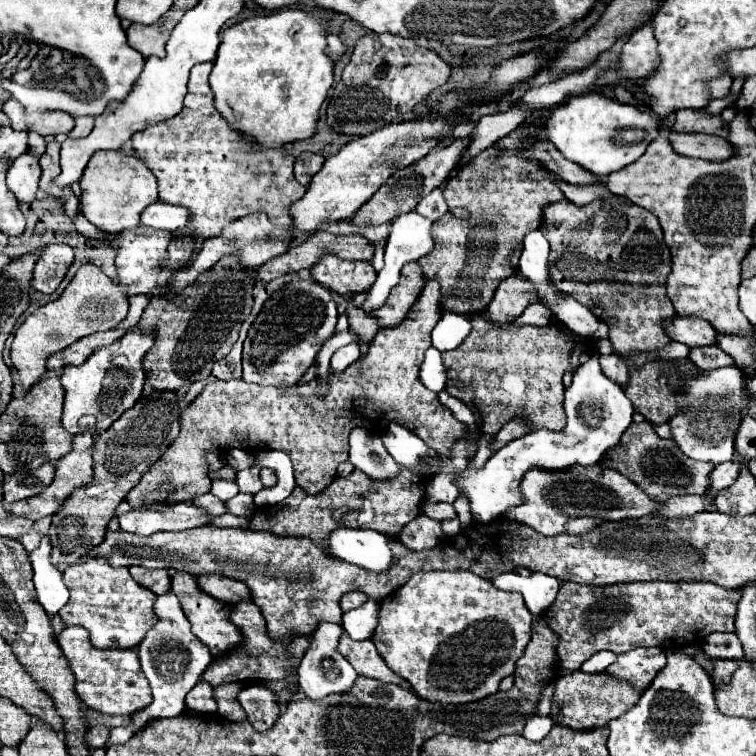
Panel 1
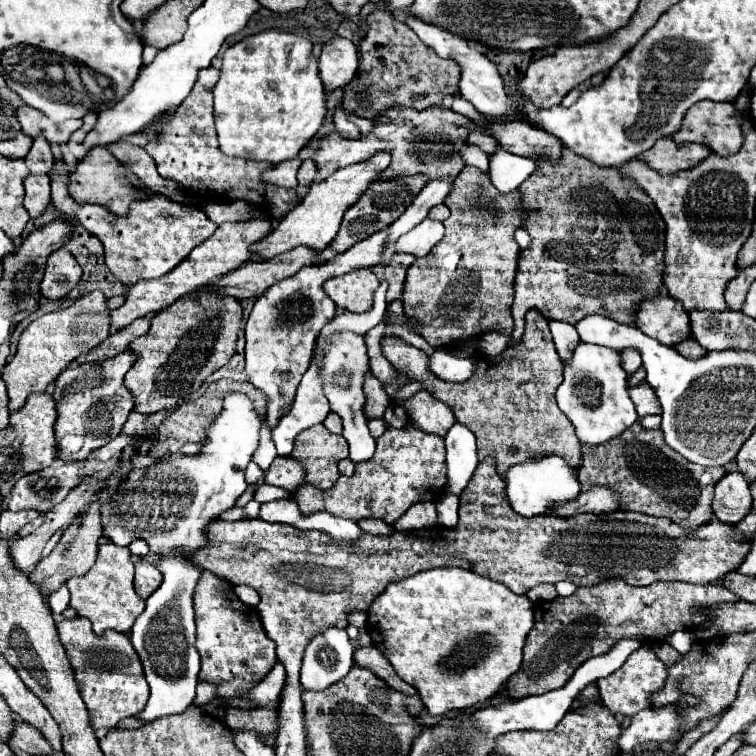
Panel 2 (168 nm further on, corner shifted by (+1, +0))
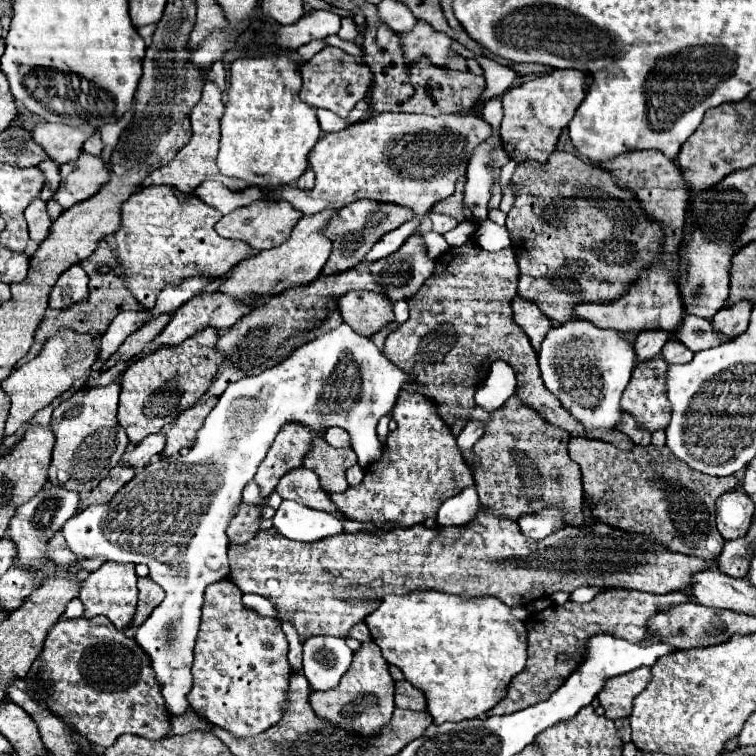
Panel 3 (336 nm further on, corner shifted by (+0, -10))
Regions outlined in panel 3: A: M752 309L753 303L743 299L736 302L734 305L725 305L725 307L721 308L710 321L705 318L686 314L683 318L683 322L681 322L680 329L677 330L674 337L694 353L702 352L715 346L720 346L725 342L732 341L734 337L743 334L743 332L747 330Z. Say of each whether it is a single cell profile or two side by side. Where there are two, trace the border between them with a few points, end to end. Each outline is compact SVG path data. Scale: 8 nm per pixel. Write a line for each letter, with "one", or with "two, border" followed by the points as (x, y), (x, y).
A: two, border (710, 321), (717, 330), (733, 337)

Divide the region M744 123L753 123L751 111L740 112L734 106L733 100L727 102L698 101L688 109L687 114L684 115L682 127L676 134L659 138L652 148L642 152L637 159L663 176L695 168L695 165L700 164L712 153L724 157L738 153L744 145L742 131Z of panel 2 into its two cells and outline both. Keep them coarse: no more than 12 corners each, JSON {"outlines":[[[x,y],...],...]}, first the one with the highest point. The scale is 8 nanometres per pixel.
{"outlines":[[[733,100],[698,101],[671,136],[679,145],[707,146],[717,156],[738,153],[744,123]],[[656,140],[637,159],[667,176],[695,168],[712,153],[696,143]]]}

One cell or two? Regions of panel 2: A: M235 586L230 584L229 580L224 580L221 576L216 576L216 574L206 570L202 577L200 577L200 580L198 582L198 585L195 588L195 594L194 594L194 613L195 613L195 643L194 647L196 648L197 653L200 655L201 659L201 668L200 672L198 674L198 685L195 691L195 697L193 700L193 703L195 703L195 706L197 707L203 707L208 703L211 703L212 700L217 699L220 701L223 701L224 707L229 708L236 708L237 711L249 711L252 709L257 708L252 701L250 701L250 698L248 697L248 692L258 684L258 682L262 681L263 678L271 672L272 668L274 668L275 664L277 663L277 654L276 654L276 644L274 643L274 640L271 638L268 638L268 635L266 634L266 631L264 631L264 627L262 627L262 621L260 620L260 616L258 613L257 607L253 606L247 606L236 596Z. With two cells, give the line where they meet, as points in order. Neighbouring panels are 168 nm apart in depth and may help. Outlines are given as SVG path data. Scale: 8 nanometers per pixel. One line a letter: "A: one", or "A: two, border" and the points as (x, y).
A: two, border (199, 682), (206, 681), (211, 683), (216, 689), (215, 698)

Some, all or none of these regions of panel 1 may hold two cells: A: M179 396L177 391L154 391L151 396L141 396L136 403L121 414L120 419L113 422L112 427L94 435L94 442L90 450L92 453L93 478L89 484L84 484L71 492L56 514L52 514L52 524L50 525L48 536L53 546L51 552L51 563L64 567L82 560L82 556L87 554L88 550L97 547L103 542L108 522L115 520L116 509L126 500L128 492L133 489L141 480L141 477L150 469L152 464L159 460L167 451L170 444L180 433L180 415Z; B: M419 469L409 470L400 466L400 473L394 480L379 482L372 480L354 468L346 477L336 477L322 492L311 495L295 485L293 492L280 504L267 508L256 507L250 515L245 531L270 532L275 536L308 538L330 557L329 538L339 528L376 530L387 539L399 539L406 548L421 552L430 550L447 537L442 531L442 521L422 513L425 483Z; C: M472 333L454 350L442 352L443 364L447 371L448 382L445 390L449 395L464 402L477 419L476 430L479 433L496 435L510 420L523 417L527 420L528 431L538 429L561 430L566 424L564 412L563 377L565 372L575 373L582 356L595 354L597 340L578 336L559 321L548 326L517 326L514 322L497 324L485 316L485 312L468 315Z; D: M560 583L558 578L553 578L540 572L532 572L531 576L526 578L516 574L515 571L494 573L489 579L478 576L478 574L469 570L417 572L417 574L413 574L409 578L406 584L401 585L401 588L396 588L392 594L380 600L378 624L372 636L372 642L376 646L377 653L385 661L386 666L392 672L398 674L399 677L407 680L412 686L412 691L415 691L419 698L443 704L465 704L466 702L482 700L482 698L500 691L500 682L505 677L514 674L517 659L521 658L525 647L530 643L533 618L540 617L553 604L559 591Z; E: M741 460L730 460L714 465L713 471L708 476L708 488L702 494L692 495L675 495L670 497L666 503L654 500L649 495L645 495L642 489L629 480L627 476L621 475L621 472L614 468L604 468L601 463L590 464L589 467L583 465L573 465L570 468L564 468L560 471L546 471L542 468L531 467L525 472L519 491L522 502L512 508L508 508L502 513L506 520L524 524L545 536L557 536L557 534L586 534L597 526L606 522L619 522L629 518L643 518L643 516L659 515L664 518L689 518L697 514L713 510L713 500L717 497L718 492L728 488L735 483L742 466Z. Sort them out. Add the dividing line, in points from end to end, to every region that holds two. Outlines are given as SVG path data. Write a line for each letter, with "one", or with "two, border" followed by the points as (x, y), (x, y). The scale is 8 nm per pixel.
A: one
B: two, border (421, 513), (415, 515), (401, 529), (397, 536), (398, 538)
C: one
D: two, border (487, 579), (499, 589), (517, 592), (523, 598), (526, 608), (534, 616)
E: one

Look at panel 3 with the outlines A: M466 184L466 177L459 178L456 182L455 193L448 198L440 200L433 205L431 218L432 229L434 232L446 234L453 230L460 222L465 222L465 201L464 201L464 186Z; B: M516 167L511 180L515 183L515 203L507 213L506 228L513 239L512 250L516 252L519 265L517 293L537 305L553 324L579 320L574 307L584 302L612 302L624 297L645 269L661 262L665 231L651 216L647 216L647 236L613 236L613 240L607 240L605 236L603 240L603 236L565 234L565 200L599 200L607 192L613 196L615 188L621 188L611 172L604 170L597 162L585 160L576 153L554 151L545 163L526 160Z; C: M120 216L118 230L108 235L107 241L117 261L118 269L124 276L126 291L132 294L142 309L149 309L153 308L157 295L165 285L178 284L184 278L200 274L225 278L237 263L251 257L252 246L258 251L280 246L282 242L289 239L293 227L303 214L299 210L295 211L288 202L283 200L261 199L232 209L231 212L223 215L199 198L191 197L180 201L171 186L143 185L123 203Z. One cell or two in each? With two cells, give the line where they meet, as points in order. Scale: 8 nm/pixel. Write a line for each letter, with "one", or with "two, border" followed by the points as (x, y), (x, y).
A: two, border (432, 211), (451, 215), (459, 222)
B: one
C: two, border (223, 215), (214, 224), (214, 229), (223, 237), (241, 239), (250, 247)

